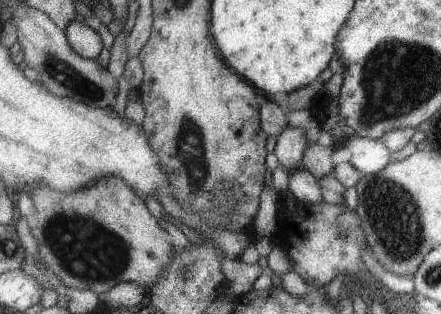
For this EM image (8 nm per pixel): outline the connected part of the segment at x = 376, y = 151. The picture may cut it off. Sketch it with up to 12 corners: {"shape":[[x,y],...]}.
{"shape":[[351,133],[344,146],[349,162],[362,175],[390,162],[391,151],[380,138]]}

